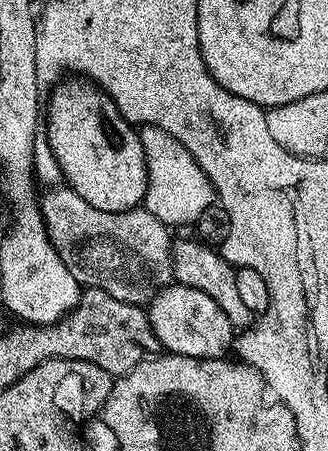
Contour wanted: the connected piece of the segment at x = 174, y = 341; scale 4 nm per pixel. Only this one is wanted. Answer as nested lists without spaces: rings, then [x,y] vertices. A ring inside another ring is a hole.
[[[176,282],[159,290],[147,305],[150,326],[153,327],[160,346],[166,352],[189,355],[197,359],[224,356],[232,348],[237,336],[236,326],[211,296],[187,282]]]

